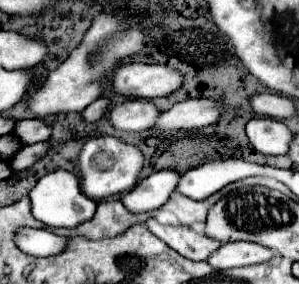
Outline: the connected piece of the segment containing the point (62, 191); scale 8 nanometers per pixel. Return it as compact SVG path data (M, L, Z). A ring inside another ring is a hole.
M55 170L51 174L45 174L29 192L29 200L31 200L31 214L45 226L53 226L53 228L73 228L89 220L89 216L93 216L93 208L97 206L95 200L89 200L81 192L79 178L65 170Z

